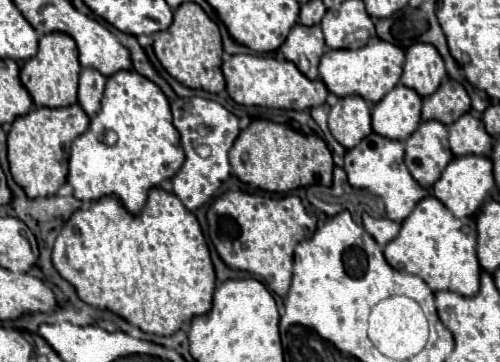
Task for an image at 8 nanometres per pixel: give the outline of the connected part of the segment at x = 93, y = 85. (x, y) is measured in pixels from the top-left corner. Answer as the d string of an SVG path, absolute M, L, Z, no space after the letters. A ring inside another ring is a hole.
M82 69L80 87L78 87L78 103L90 117L98 113L104 85L106 85L106 77L98 69Z

